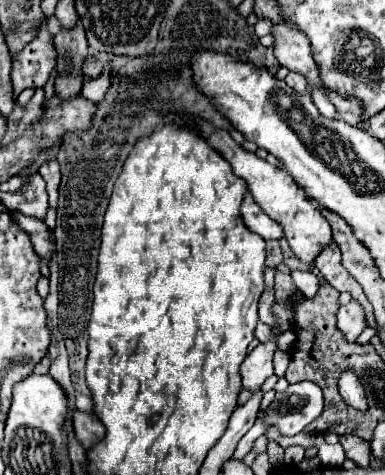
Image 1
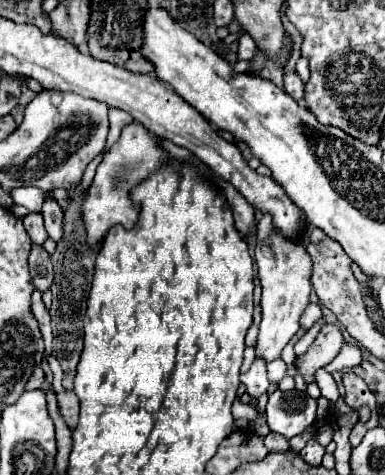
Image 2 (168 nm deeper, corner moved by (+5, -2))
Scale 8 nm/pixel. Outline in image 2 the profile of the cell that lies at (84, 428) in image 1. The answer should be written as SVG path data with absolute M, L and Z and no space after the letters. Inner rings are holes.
M65 392L65 394L57 394L57 400L59 400L59 408L61 408L61 416L65 418L67 426L71 430L75 430L77 426L77 420L79 420L79 400L75 396L75 392Z

